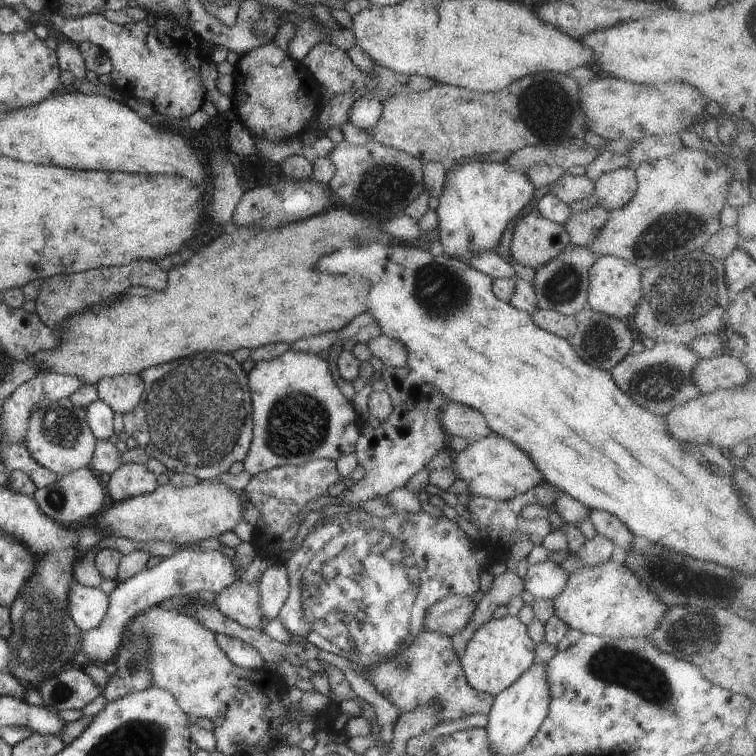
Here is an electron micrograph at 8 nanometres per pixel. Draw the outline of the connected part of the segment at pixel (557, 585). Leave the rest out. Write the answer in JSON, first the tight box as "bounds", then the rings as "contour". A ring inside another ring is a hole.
{"bounds":[524,561,567,599],"contour":[[[551,561],[542,564],[529,564],[524,576],[524,590],[536,599],[556,599],[565,588],[567,576],[560,567]]]}

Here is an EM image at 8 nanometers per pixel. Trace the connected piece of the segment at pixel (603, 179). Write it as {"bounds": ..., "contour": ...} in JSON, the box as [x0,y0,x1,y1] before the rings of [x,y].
{"bounds":[595,167,637,211],"contour":[[[621,167],[602,174],[595,183],[597,204],[606,211],[623,208],[636,193],[637,181],[632,167]]]}

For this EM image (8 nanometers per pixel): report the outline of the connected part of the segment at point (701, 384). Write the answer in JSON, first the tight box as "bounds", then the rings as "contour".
{"bounds":[691,355,749,395],"contour":[[[727,355],[699,359],[691,371],[691,382],[702,395],[717,389],[739,387],[749,377],[747,367],[735,357]]]}

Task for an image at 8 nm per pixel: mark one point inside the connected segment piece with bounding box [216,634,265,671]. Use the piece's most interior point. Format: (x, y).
(243, 655)

